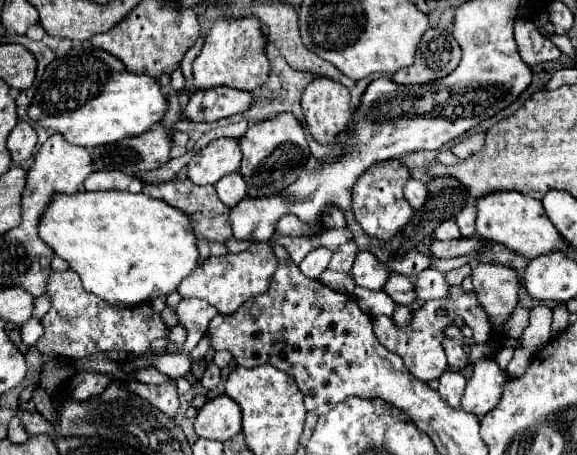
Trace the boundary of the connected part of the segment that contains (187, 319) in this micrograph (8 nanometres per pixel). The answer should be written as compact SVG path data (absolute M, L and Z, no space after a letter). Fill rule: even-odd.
M183 298L175 306L175 312L177 312L179 324L185 326L185 330L187 330L187 338L185 338L183 346L167 342L165 352L167 354L191 352L197 346L197 342L205 336L207 326L209 326L211 318L217 314L217 310L209 302L203 302L203 300L197 300L197 298Z

